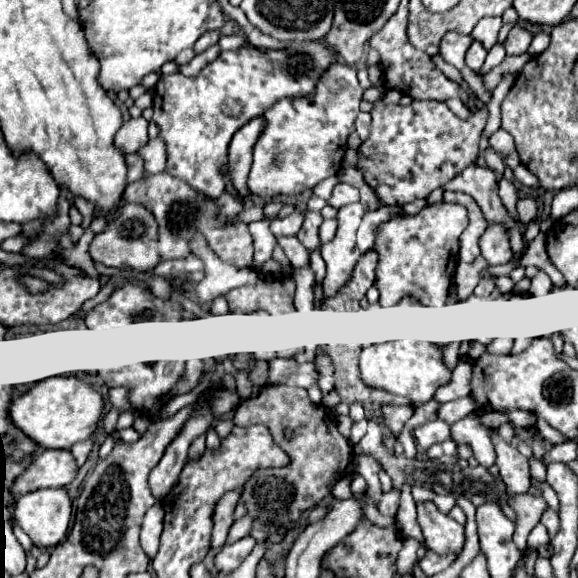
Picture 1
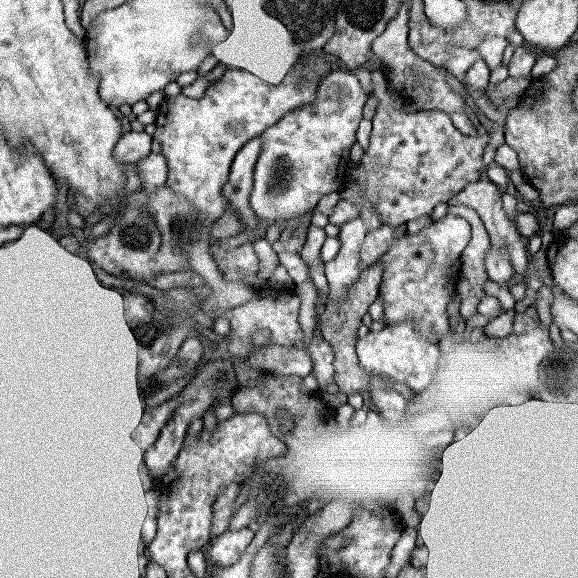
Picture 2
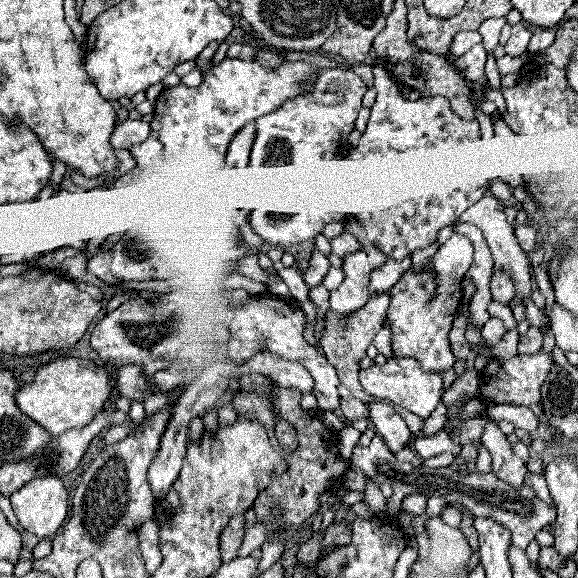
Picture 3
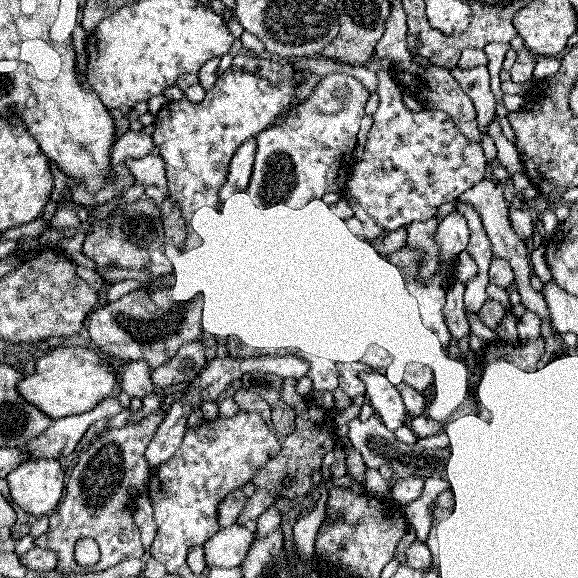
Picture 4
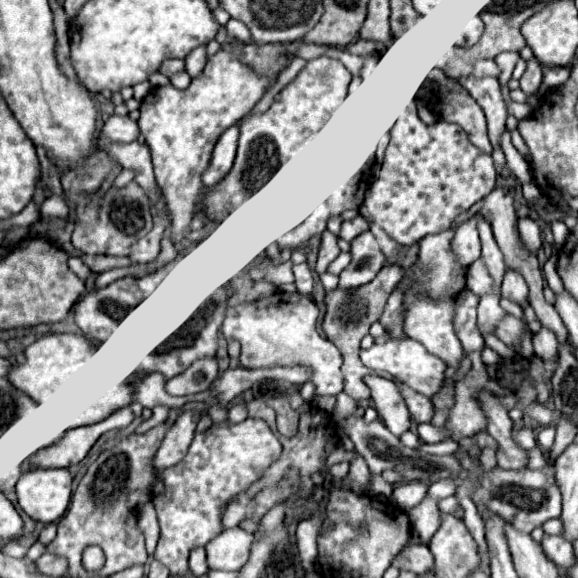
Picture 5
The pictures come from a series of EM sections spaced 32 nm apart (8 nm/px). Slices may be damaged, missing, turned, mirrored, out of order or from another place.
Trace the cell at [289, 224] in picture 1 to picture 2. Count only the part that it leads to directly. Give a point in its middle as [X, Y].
[294, 245]

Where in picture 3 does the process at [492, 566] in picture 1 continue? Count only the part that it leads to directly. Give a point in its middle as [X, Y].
[494, 540]

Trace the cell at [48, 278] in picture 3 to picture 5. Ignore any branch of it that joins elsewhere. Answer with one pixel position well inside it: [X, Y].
[31, 287]

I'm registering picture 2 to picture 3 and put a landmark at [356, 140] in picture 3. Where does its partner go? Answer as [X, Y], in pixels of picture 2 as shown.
[358, 156]

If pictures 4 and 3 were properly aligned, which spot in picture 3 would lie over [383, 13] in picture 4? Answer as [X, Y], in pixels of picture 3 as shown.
[382, 10]

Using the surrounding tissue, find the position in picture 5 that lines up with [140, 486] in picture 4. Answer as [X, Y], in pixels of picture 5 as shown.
[146, 491]

